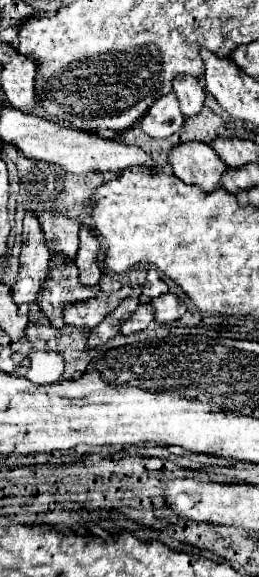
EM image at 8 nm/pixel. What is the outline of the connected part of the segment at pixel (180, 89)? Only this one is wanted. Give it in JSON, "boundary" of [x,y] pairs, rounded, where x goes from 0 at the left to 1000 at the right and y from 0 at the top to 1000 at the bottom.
{"boundary":[[[687,130],[664,140],[664,158],[695,175],[695,192],[710,203],[764,199],[788,179],[788,154],[757,133],[734,130]]]}

